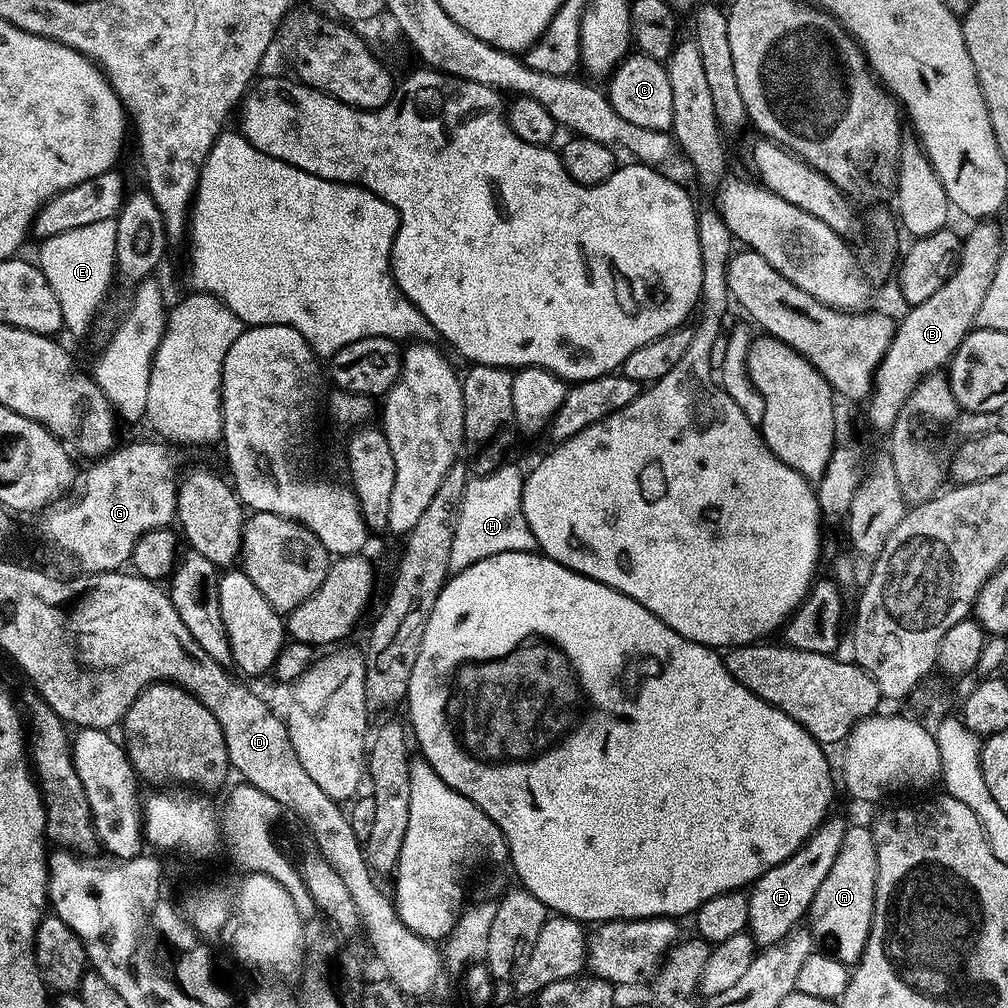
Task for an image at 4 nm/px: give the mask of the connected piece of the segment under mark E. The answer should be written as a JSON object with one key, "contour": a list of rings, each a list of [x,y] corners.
{"contour":[[[107,220],[64,231],[39,245],[37,263],[62,308],[65,331],[76,338],[91,331],[100,306],[109,297],[110,292],[104,289],[104,284],[111,288],[114,284],[115,243],[113,221]]]}

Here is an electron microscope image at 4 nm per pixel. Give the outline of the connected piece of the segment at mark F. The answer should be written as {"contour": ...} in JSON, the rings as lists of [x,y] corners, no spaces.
{"contour":[[[836,814],[829,815],[802,848],[790,858],[786,858],[786,862],[762,874],[759,880],[751,885],[748,892],[750,918],[747,931],[757,945],[767,946],[785,940],[807,917],[814,902],[814,894],[818,894],[818,886],[822,886],[826,874],[830,874],[830,866],[834,866],[834,858],[838,858],[845,827],[845,821],[840,821]]]}

